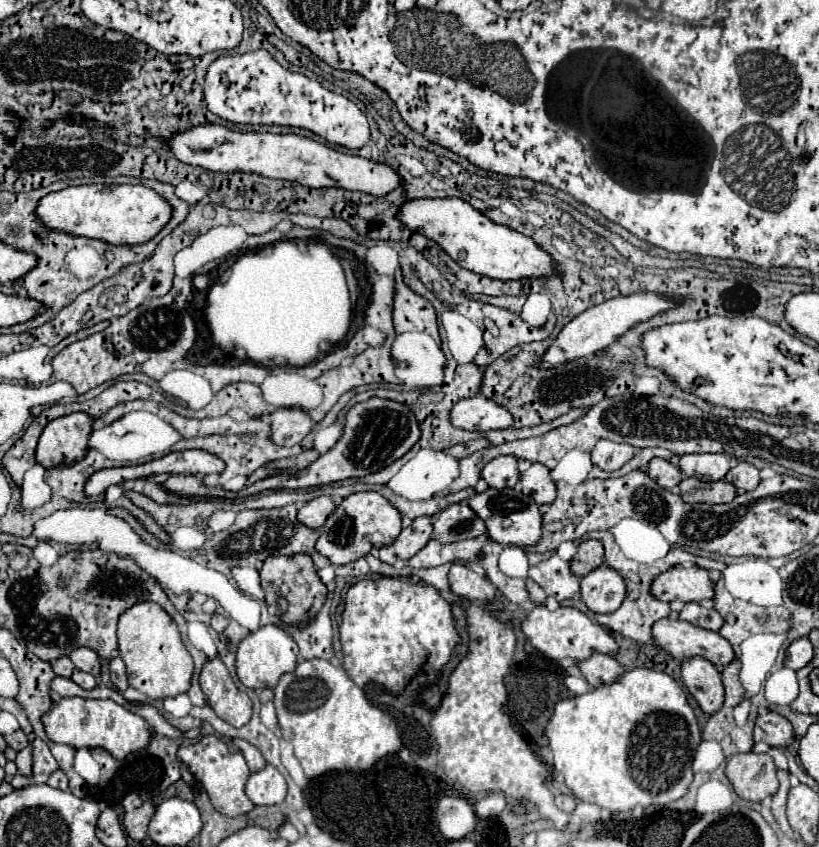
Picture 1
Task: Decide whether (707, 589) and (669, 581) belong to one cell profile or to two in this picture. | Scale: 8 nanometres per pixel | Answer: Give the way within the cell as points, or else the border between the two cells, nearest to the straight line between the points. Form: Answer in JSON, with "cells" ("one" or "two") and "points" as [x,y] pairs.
{"cells":"one","points":[[688,594]]}

